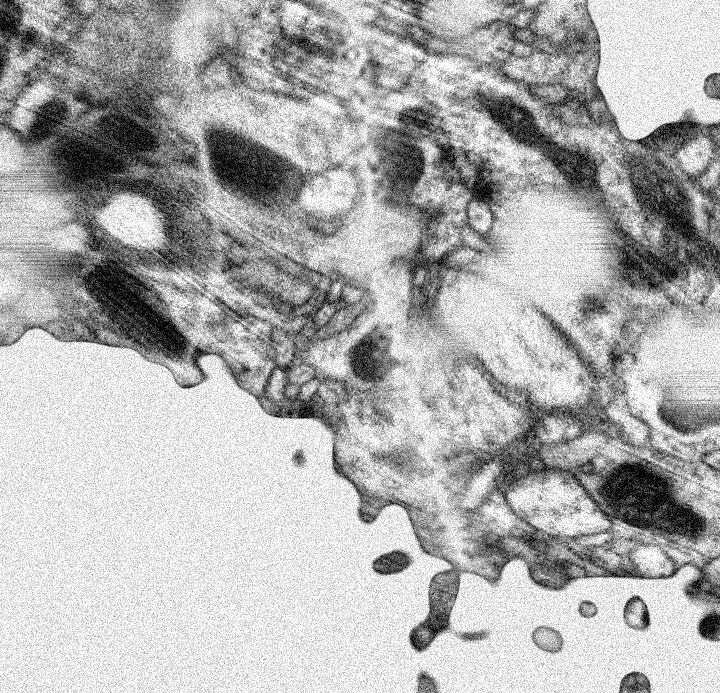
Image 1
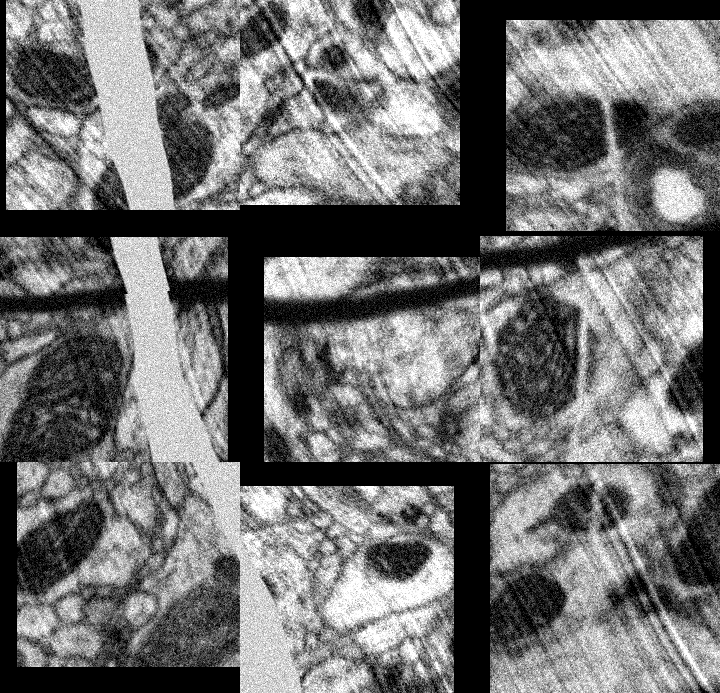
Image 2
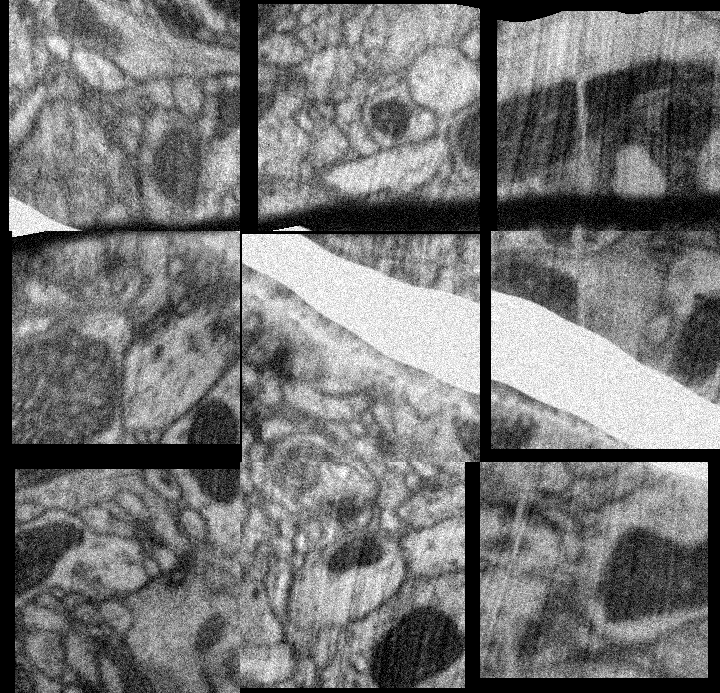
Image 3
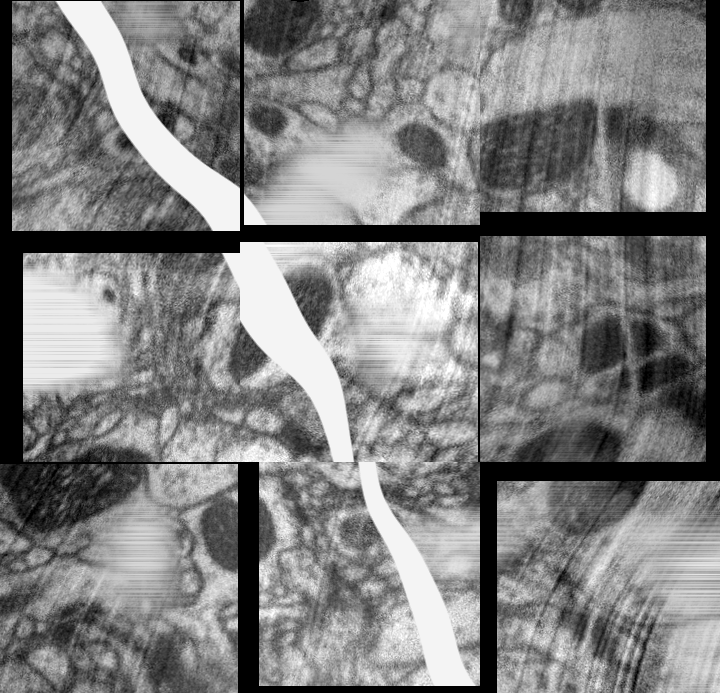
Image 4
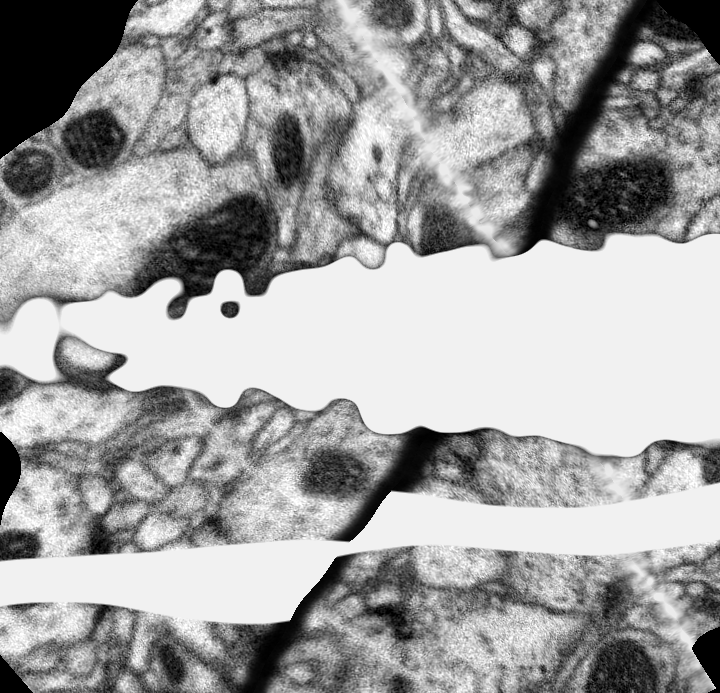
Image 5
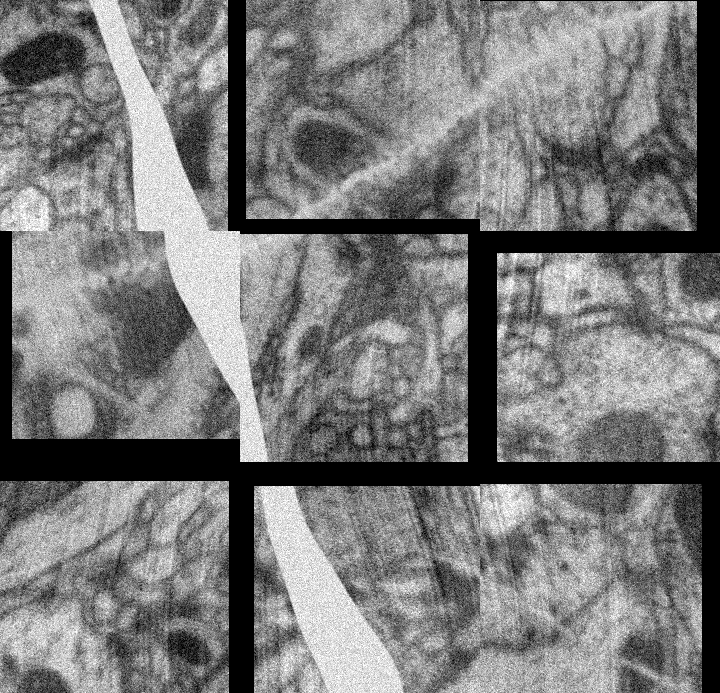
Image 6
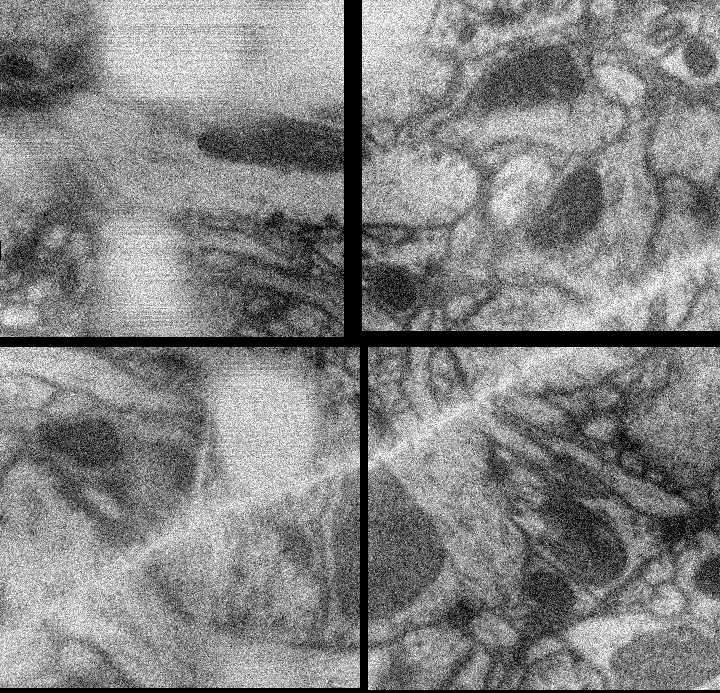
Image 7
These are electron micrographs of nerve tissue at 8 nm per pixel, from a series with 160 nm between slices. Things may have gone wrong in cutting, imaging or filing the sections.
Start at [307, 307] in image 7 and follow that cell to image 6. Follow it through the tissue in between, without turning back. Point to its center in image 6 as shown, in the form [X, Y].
[366, 378]

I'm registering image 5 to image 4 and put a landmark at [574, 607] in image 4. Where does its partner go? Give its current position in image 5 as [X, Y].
[345, 602]

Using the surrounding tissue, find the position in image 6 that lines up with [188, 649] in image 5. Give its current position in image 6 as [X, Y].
[214, 644]

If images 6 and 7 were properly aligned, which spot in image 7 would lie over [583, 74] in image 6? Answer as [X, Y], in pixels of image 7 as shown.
[706, 446]

